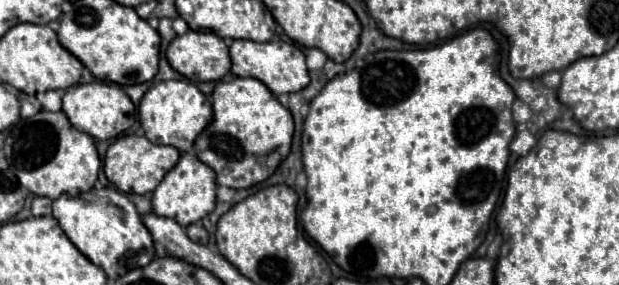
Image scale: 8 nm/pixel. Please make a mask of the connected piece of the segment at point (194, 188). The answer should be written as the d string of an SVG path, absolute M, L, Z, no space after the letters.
M193 152L183 154L181 160L177 162L177 166L165 174L161 184L155 188L153 200L151 200L155 214L173 218L181 226L189 226L189 224L205 218L207 214L211 214L215 210L215 202L217 202L215 172L207 164L199 162L199 158Z

